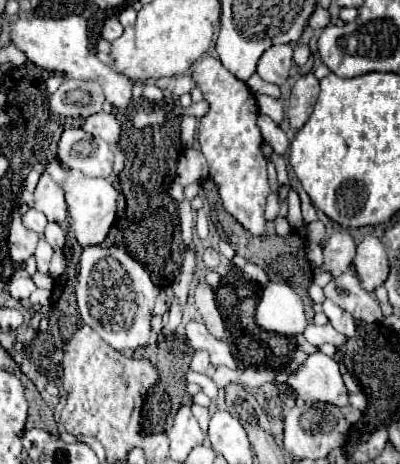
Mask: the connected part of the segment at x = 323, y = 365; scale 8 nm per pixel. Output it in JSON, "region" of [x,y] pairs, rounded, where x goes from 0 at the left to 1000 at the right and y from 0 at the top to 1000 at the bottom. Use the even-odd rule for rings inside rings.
{"region":[[[790,756],[720,813],[725,838],[760,864],[830,869],[840,877],[870,873],[870,843],[855,821],[845,778]]]}

